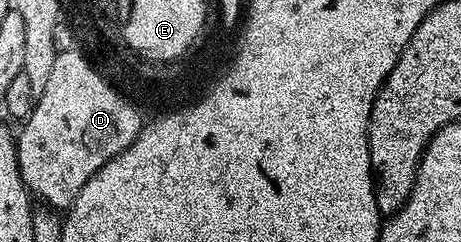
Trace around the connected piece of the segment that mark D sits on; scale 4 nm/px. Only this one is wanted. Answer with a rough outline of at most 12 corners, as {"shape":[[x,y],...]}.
{"shape":[[60,51],[17,132],[24,188],[70,208],[144,117]]}

